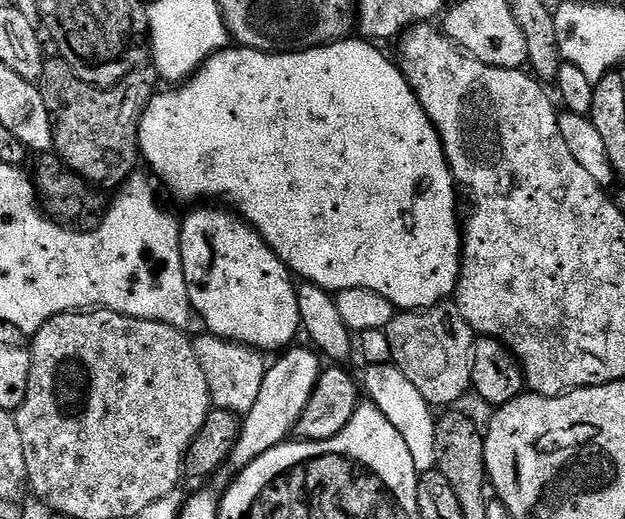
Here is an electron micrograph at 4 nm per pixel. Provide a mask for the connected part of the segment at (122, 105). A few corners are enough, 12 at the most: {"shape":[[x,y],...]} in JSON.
{"shape":[[49,57],[38,85],[56,157],[93,187],[137,173],[140,118],[161,82],[116,86]]}

